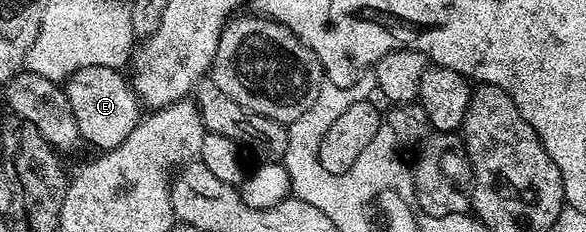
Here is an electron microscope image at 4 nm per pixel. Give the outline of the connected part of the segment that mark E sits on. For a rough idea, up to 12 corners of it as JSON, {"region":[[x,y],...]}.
{"region":[[79,68],[63,83],[82,139],[114,150],[143,117],[121,70]]}

